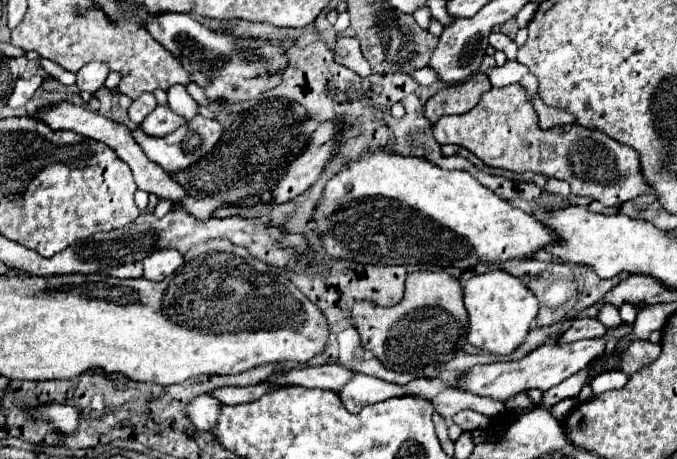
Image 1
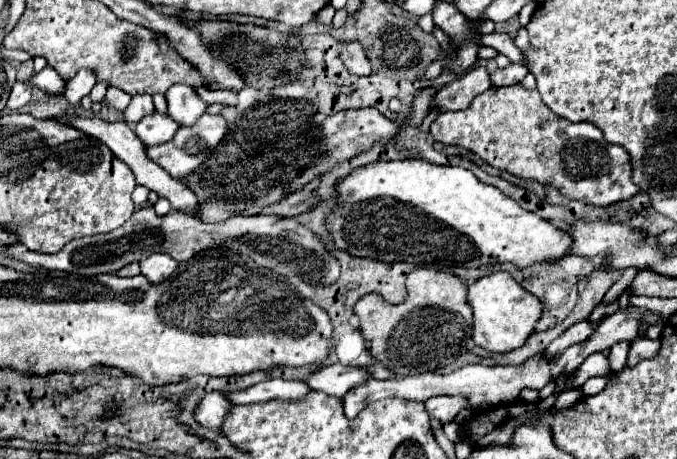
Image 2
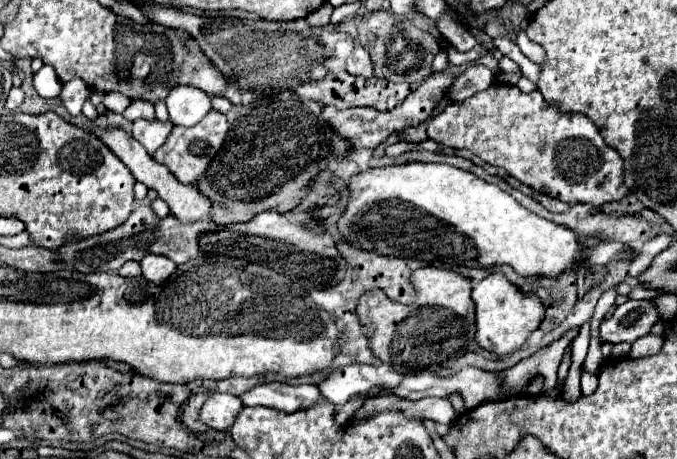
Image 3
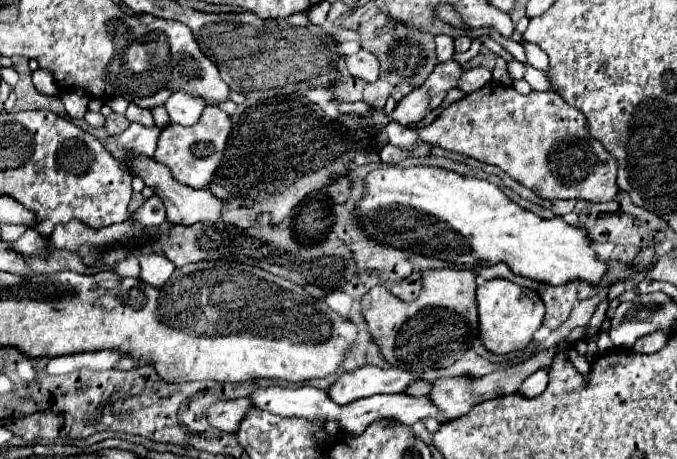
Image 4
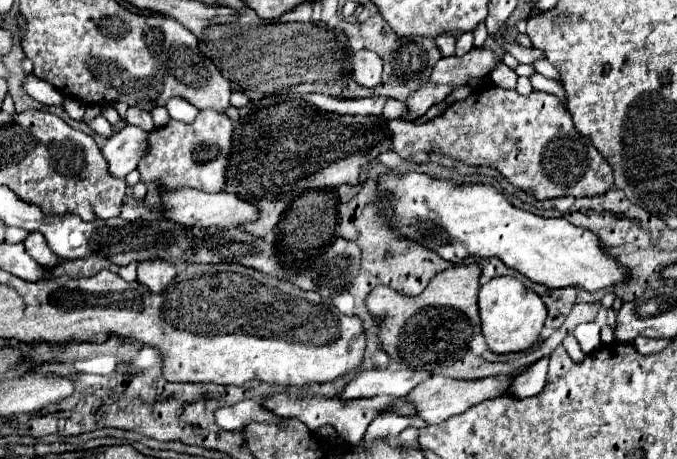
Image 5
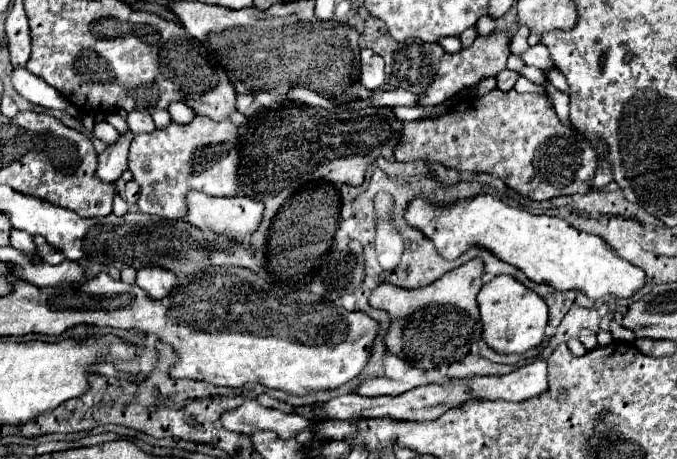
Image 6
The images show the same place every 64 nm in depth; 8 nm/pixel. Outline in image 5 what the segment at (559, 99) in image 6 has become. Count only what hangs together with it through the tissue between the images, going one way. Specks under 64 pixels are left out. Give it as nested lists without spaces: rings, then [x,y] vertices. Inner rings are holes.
[[[534,72],[534,74],[530,76],[530,84],[532,84],[534,90],[540,90],[540,92],[548,92],[548,94],[556,94],[556,96],[560,96],[560,100],[564,100],[564,104],[566,104],[564,88],[562,88],[562,84],[558,84],[556,80],[550,80],[550,78],[546,78],[546,76]]]

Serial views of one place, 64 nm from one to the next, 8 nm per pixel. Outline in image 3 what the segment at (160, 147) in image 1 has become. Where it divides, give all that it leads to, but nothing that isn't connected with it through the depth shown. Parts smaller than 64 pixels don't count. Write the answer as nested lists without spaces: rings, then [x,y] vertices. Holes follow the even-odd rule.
[[[210,110],[196,126],[186,128],[186,126],[176,126],[172,130],[172,136],[166,140],[166,144],[162,148],[158,148],[152,158],[160,164],[164,164],[182,184],[194,184],[194,180],[198,176],[202,176],[204,168],[208,168],[208,164],[212,162],[214,154],[220,150],[224,138],[228,134],[228,120],[224,114]]]

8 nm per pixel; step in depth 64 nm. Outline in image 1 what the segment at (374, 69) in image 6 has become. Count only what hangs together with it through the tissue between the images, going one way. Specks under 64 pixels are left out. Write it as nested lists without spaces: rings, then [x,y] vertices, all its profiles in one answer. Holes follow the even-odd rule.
[[[338,38],[334,44],[334,60],[338,64],[354,70],[362,78],[366,78],[370,74],[370,64],[364,60],[356,38]]]

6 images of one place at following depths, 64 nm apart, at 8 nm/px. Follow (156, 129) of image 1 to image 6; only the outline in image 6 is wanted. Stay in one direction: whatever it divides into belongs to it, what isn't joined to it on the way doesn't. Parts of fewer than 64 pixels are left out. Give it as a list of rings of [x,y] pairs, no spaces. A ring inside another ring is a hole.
[[[128,130],[98,156],[98,172],[96,174],[100,174],[102,180],[116,182],[128,170],[128,150],[130,150],[134,136],[136,134]]]

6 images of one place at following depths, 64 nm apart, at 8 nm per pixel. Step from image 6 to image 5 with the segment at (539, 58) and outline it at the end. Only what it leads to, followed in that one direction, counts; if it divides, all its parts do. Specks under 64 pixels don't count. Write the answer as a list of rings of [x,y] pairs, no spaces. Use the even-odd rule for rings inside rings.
[[[499,39],[500,46],[504,48],[504,50],[508,50],[518,62],[524,62],[524,64],[532,64],[534,60],[538,60],[538,58],[544,58],[544,52],[542,50],[538,50],[538,48],[534,48],[532,52],[530,52],[530,48],[524,48],[524,46],[518,46],[518,44],[510,44],[510,42],[506,42],[506,40]]]

